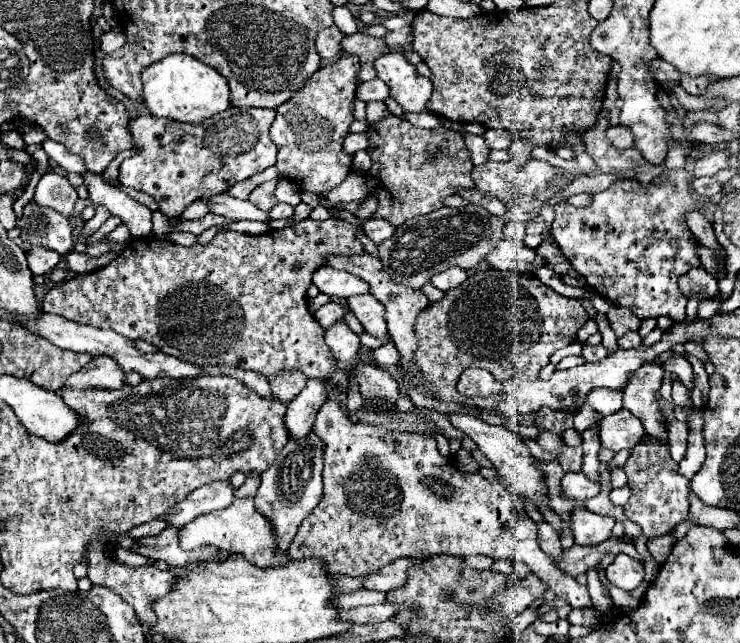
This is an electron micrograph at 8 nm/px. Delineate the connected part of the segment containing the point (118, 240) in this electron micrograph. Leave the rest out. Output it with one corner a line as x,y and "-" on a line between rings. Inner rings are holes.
123,223
108,235
109,242
113,242
113,244
125,244
130,237
130,232

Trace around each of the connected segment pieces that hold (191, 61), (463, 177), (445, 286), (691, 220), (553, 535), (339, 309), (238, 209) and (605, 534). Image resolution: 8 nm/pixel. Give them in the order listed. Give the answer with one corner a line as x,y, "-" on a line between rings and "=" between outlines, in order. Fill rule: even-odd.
183,52
169,54
153,66
149,64
149,68
141,72
141,80
143,80
143,102
147,110
157,118
173,118
179,122
199,124
209,116
229,108
227,80
215,68
=
385,116
381,122
377,124
369,124
367,130
367,154
371,156
371,168
365,172
365,186
367,186
367,196
377,198
377,210
371,214
371,218
383,218
393,226
403,224
405,220
413,218
413,216
421,216
421,214
429,214
437,208
443,206
443,200
451,194
457,194
457,188
473,188
473,178
471,178
471,170
473,170
473,162
471,162
471,154
465,148
463,136
457,130
449,130
449,128
435,128
435,130
425,130
419,126
413,126
411,122
407,122
401,116
-
369,178
377,182
379,188
369,188
=
453,266
453,268
445,270
445,272
435,274
433,280
431,280
431,284
433,284
435,288
447,292
447,290
451,290
451,288
457,288
461,282
465,282
465,278
467,278
467,272
=
699,211
690,212
686,219
692,234
701,244
713,250
721,249
711,223
=
541,520
537,522
537,542
541,546
541,550
551,558
551,560
557,560
561,554
563,554
563,548
559,546
559,534
557,530
553,528
553,524
549,524
547,520
=
329,302
329,304
321,306
321,308
315,312
315,320
317,320
323,328
331,328
335,322
345,322
345,312
347,312
347,306
337,304
337,302
=
219,194
209,198
211,212
227,216
231,220
259,220
259,222
269,222
269,214
259,210
255,204
249,200
237,200
231,198
229,194
=
577,506
571,510
569,526
575,536
575,542
603,542
611,536
615,518
595,514
585,506

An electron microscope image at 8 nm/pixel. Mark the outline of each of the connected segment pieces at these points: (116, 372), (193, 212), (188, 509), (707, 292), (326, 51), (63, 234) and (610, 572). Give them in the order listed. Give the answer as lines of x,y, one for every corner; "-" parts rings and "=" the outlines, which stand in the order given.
97,356
75,376
71,376
67,384
69,388
121,388
125,384
125,374
117,368
117,360
=
197,200
190,204
183,214
181,214
182,220
196,220
202,218
209,213
209,206
203,200
=
231,480
205,484
193,490
185,500
175,504
171,512
165,516
165,520
175,528
183,528
187,522
191,522
201,514
209,514
213,510
229,506
235,500
235,492
237,490
=
693,268
685,276
681,276
679,286
687,298
695,296
699,300
705,300
705,298
713,298
719,294
717,280
709,272
705,272
703,268
=
329,26
329,28
323,28
319,34
317,34
317,40
315,40
315,46
317,46
317,52
321,58
333,58
339,54
339,42
341,42
341,36
343,32
337,28
337,26
=
33,200
23,206
23,216
17,218
17,228
21,230
21,240
29,242
31,246
45,246
59,254
73,250
69,220
57,210
39,206
=
617,554
615,560
605,568
607,578
617,584
621,590
633,590
643,582
643,564
639,560
633,560
627,554

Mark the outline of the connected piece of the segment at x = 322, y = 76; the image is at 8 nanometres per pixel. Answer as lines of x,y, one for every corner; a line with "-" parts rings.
341,56
339,62
319,68
319,72
311,80
307,80
307,84
297,92
297,96
293,96
285,104
281,104
281,108
276,109
275,122
271,124
271,140
279,148
277,168
283,178
293,180
303,190
323,194
333,186
337,186
339,182
343,182
343,178
351,170
351,156
343,152
343,138
347,136
349,124
353,122
351,112
353,112
353,100
357,88
357,80
355,80
357,72
359,72
357,56

